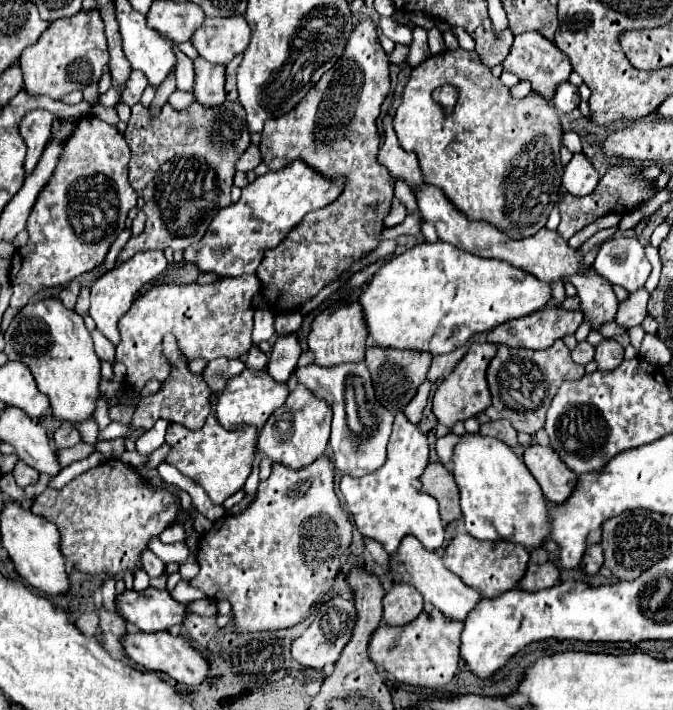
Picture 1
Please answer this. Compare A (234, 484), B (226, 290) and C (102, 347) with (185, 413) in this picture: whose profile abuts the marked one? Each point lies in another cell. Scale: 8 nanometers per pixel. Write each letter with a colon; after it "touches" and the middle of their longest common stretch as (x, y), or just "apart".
A: touches (189, 428)
B: touches (165, 356)
C: apart

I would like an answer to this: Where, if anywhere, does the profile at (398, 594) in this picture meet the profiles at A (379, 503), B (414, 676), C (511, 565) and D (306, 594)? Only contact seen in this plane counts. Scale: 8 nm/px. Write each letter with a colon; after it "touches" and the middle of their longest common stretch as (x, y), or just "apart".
A: apart
B: touches (402, 624)
C: apart
D: apart

